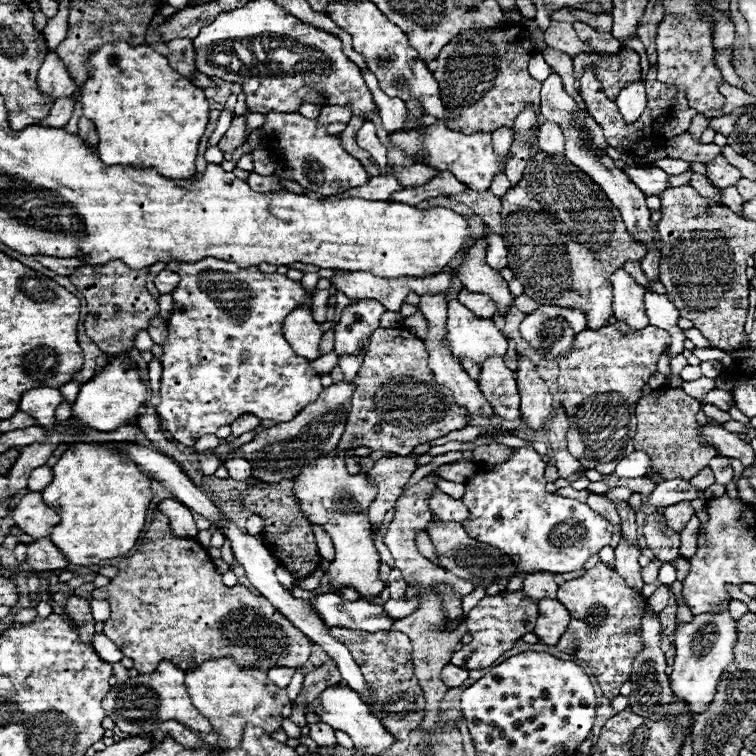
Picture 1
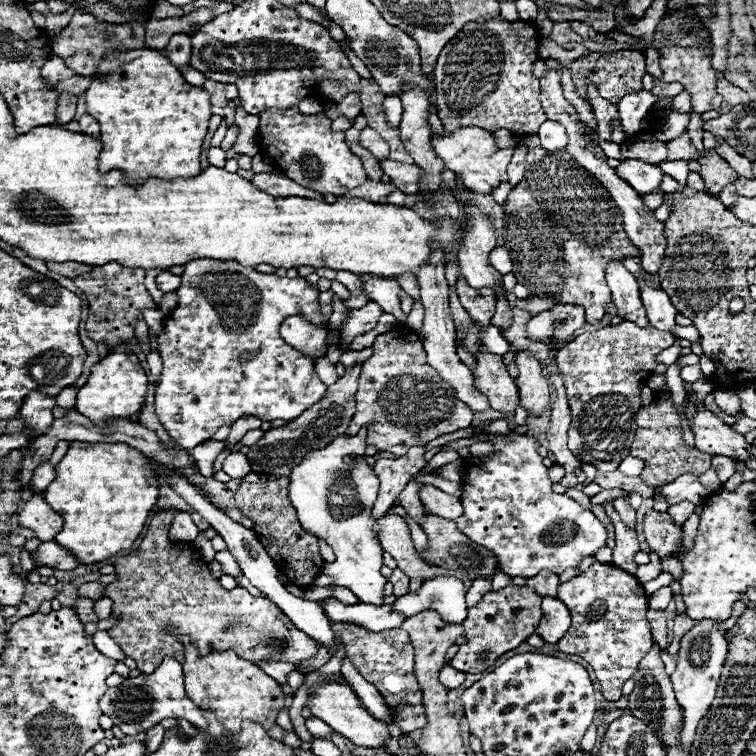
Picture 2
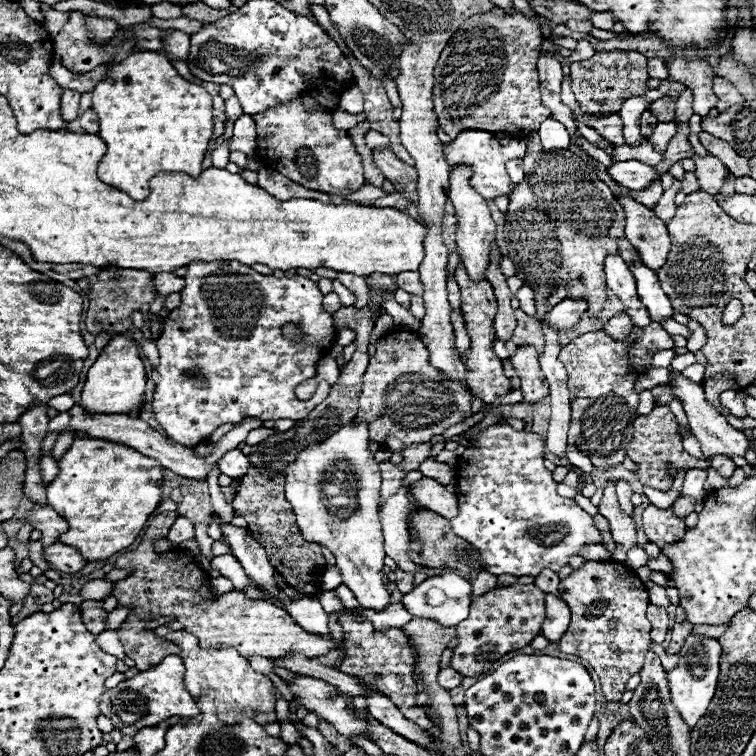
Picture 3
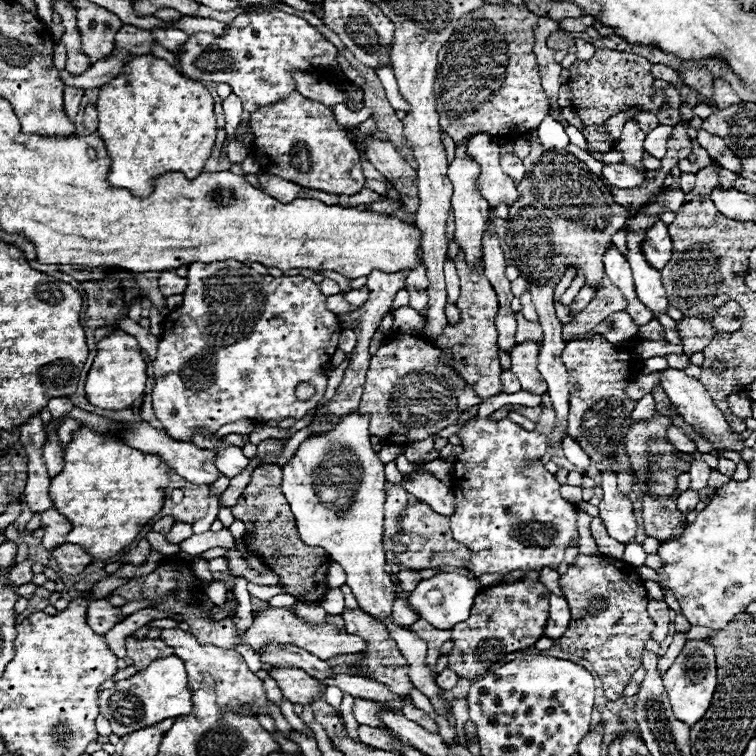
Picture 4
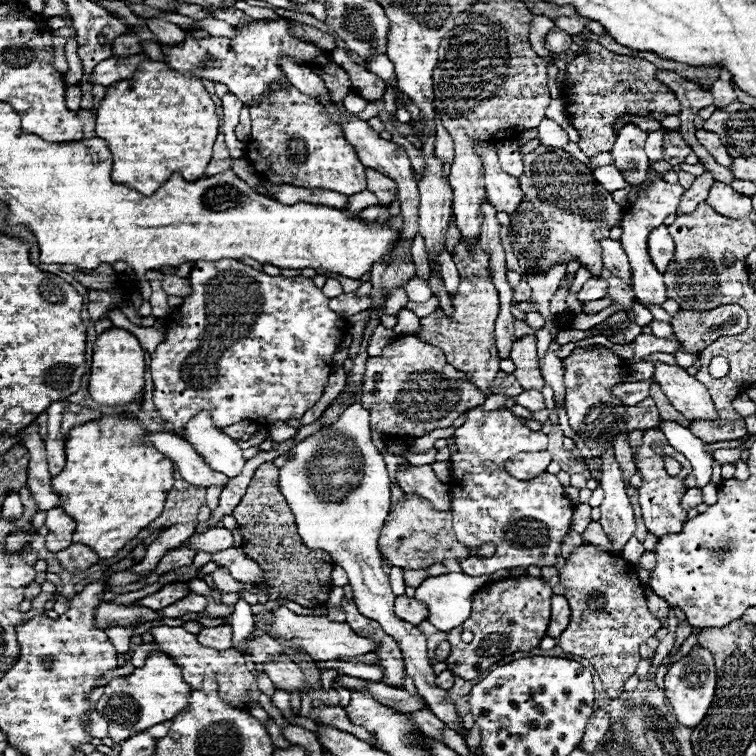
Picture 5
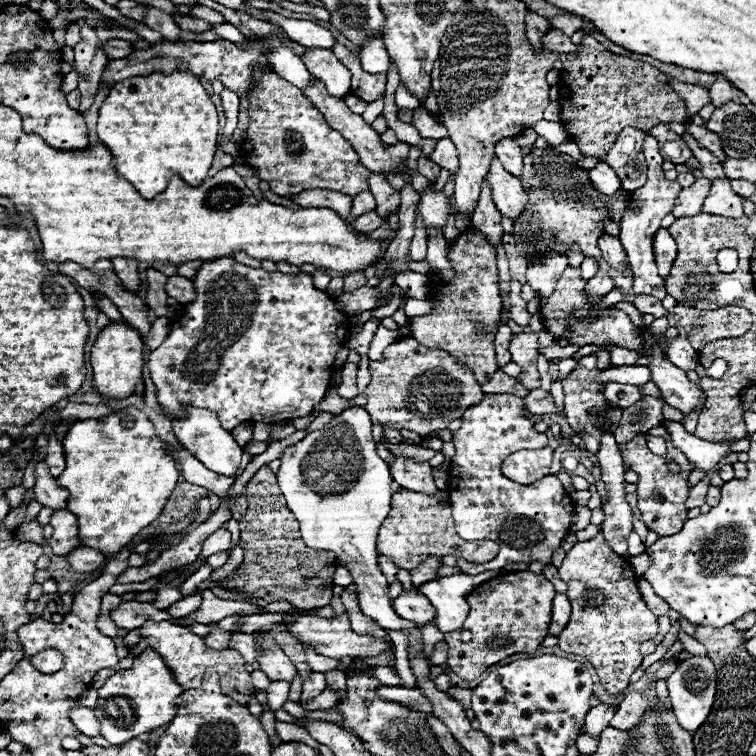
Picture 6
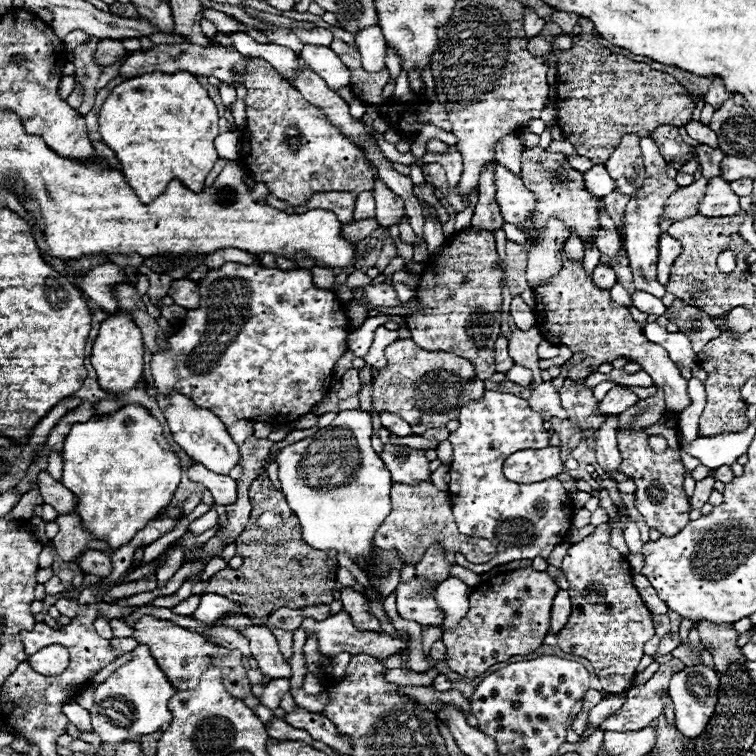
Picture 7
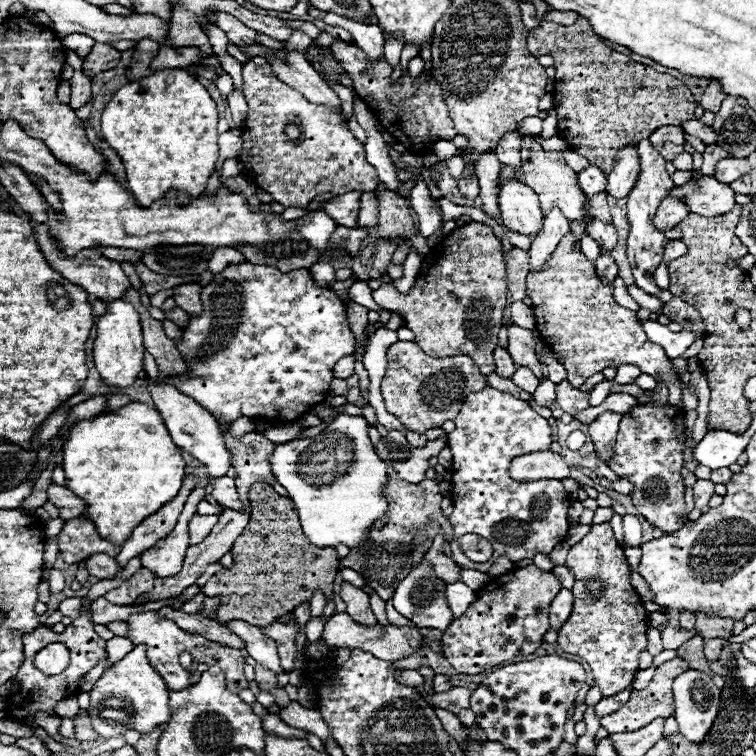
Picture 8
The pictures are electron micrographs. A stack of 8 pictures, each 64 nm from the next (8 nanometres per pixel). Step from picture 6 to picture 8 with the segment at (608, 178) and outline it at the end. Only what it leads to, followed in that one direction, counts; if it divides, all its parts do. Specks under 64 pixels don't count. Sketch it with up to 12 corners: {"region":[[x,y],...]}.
{"region":[[600,168],[578,172],[578,184],[588,196],[606,192],[608,180]]}

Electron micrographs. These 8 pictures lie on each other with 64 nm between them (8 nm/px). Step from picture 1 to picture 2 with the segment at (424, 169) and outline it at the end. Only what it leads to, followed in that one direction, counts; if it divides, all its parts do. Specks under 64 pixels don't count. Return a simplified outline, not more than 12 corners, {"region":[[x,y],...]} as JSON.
{"region":[[388,160],[380,166],[406,194],[418,192],[422,170]]}

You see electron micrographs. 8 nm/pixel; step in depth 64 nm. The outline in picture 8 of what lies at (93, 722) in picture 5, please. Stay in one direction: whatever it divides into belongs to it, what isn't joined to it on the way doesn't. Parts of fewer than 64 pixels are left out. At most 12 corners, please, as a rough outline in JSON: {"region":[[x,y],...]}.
{"region":[[76,696],[56,704],[58,716],[74,720],[80,712]]}

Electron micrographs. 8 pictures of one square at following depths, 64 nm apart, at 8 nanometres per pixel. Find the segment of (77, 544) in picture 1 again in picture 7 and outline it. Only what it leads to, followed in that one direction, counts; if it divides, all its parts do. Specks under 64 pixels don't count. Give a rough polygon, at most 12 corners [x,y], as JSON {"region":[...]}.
{"region":[[144,406],[76,422],[60,482],[112,550],[170,504],[180,458]]}

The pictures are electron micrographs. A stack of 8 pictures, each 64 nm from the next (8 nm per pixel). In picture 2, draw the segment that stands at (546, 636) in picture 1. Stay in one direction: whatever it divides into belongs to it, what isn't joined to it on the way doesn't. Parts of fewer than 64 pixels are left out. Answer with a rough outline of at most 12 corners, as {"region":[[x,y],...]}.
{"region":[[544,596],[536,634],[556,644],[570,626],[560,600]]}

